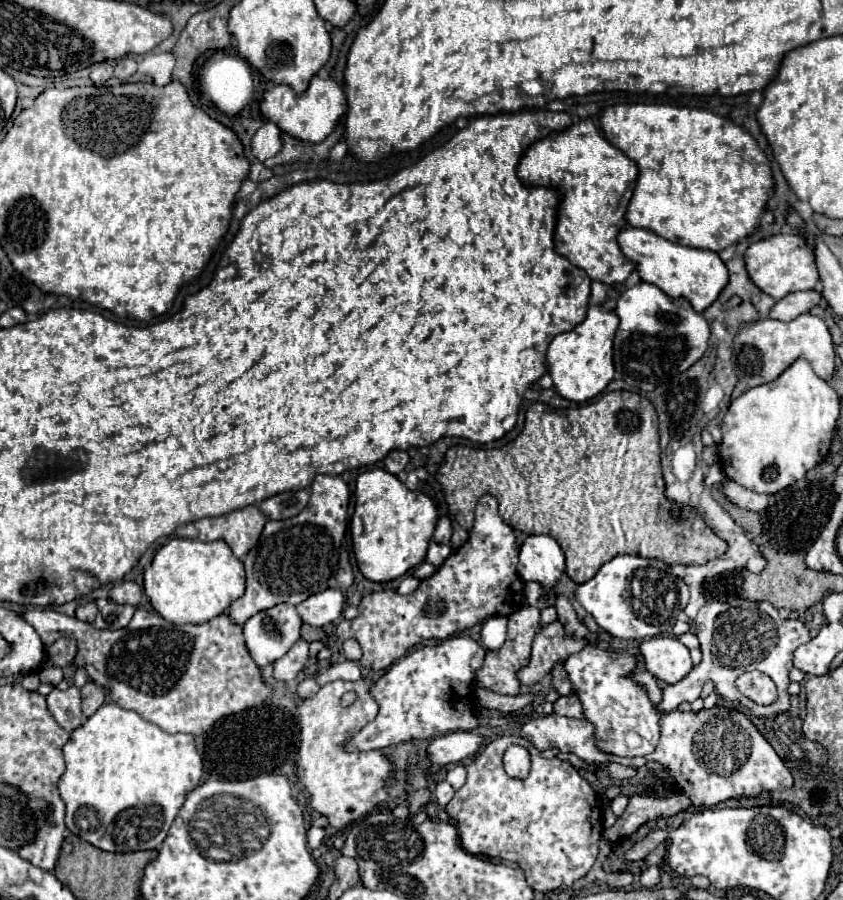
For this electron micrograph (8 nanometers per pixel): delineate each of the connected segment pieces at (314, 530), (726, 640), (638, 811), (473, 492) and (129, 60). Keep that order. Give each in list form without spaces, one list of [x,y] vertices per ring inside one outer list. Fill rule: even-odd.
[[[317,475],[311,485],[307,507],[283,521],[269,521],[263,529],[261,543],[245,555],[247,587],[245,593],[229,607],[233,623],[243,625],[255,613],[279,603],[299,605],[307,595],[335,587],[345,591],[353,583],[349,553],[345,549],[349,487],[341,475]]]
[[[735,597],[735,599],[731,599],[731,603],[729,601],[725,601],[725,603],[713,601],[713,603],[705,605],[695,619],[695,627],[697,627],[697,637],[701,641],[703,661],[699,667],[693,667],[679,683],[663,687],[663,697],[655,705],[657,711],[669,713],[669,711],[677,709],[677,705],[683,701],[689,701],[689,703],[695,701],[701,693],[703,683],[707,683],[707,681],[715,683],[717,693],[725,701],[737,703],[737,705],[749,709],[753,715],[767,717],[767,715],[775,715],[775,713],[789,709],[787,685],[789,685],[789,669],[793,667],[793,651],[811,639],[811,633],[805,623],[801,623],[797,619],[783,619],[779,615],[779,611],[767,601],[751,603],[747,599]],[[753,669],[759,669],[761,673],[769,675],[773,679],[773,683],[777,685],[779,697],[773,705],[755,705],[749,697],[739,693],[739,689],[735,687],[735,679],[741,673],[753,671]]]
[[[675,793],[673,797],[663,799],[653,799],[649,795],[633,795],[629,799],[627,811],[617,819],[617,823],[603,831],[603,839],[607,839],[609,843],[617,843],[623,837],[633,835],[643,823],[661,817],[673,817],[679,811],[685,811],[689,805],[691,801],[683,793]]]
[[[611,391],[611,393],[605,393],[603,399],[599,399],[595,403],[589,403],[589,405],[579,405],[577,409],[551,409],[543,403],[533,403],[531,409],[525,415],[525,427],[523,427],[523,431],[517,439],[509,441],[505,447],[499,447],[499,449],[471,449],[471,447],[463,447],[463,445],[451,447],[445,453],[445,461],[441,465],[441,475],[437,471],[437,481],[441,477],[441,485],[443,485],[443,491],[445,491],[447,505],[449,505],[449,513],[451,515],[455,513],[455,519],[463,529],[471,529],[473,509],[475,509],[475,503],[479,501],[479,497],[485,495],[485,493],[491,493],[499,499],[499,515],[507,525],[511,525],[513,529],[519,529],[519,531],[547,531],[561,545],[561,549],[565,551],[565,573],[575,583],[585,583],[587,579],[591,579],[599,571],[599,567],[603,563],[611,561],[617,555],[639,555],[639,557],[647,557],[647,559],[659,559],[659,561],[665,561],[669,565],[675,565],[675,563],[705,565],[707,561],[721,557],[727,551],[727,543],[723,539],[719,539],[705,525],[705,521],[701,519],[699,513],[695,513],[691,507],[681,509],[679,505],[675,505],[673,501],[669,501],[663,495],[665,483],[663,483],[661,463],[659,463],[661,449],[659,449],[659,433],[655,429],[655,419],[657,419],[657,413],[655,413],[655,407],[649,403],[649,399],[639,395],[639,393],[631,393],[631,391]],[[571,423],[577,423],[581,427],[579,437],[569,435],[567,429],[569,429]]]
[[[123,57],[115,65],[115,77],[121,81],[129,79],[135,71],[137,71],[137,59],[135,57]]]

